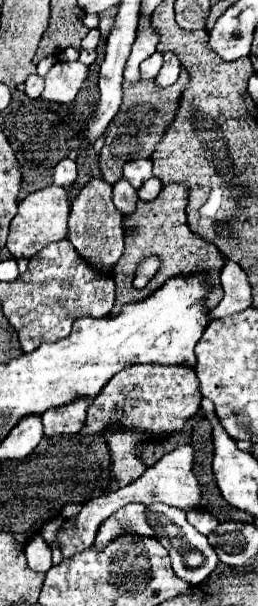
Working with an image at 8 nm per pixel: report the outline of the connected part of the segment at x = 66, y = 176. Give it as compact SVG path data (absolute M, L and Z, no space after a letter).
M62 159L56 167L54 167L54 183L56 185L68 185L76 181L76 163L72 159Z

